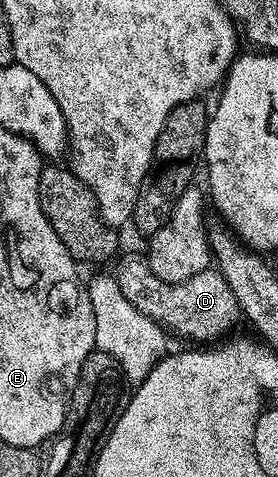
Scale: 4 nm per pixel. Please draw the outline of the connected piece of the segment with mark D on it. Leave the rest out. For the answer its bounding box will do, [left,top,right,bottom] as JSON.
[115,252,242,343]

